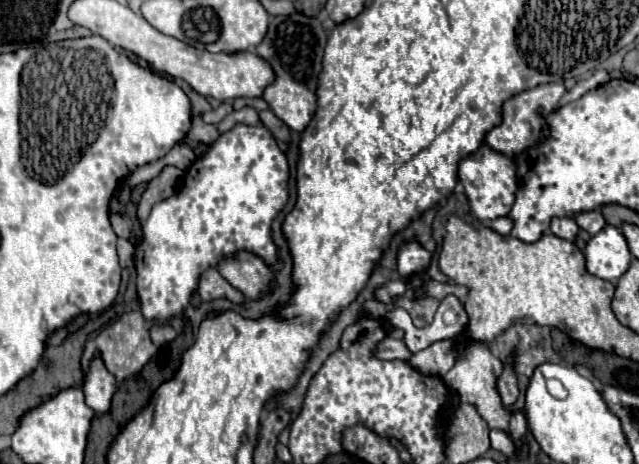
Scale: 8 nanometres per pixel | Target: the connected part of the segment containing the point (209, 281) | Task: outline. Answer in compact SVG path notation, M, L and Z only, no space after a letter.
M211 269L211 271L205 271L203 273L203 279L199 283L199 295L203 301L215 301L215 299L229 299L231 303L239 305L239 307L245 307L245 297L235 289L231 287L221 275L217 269Z

